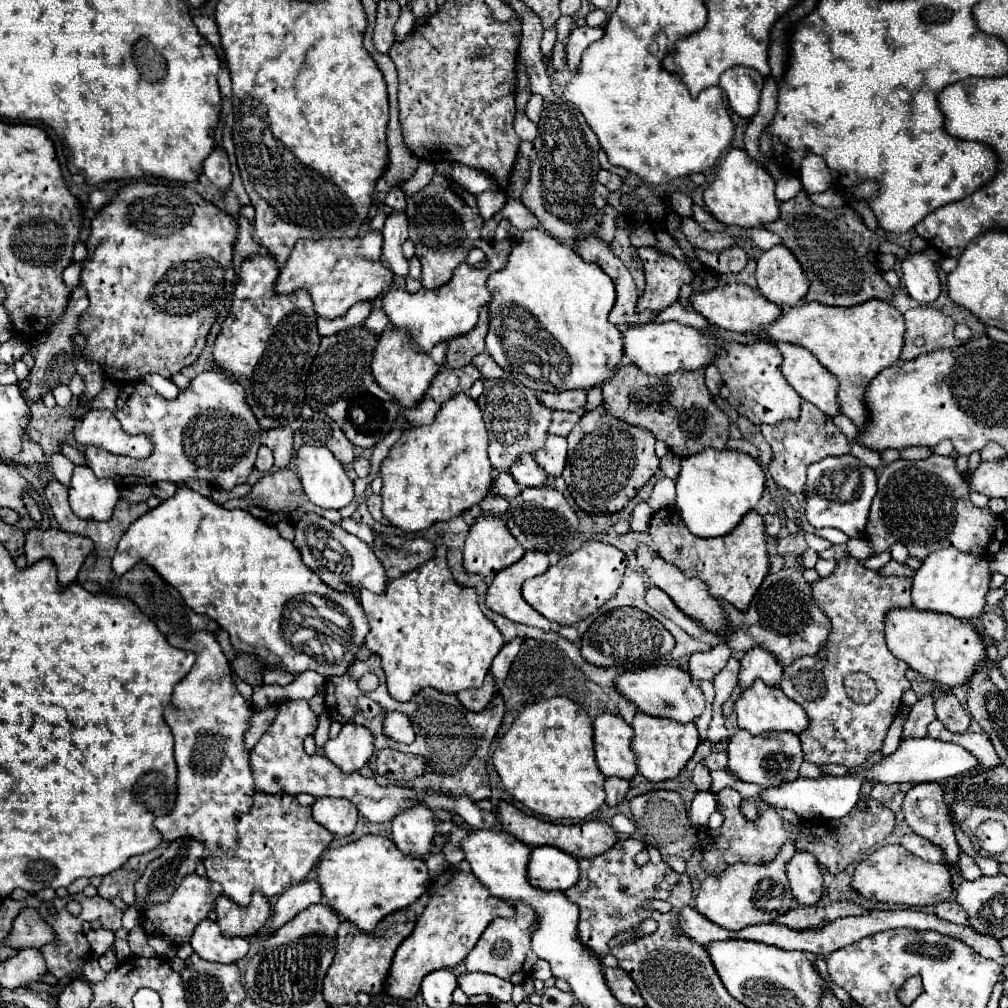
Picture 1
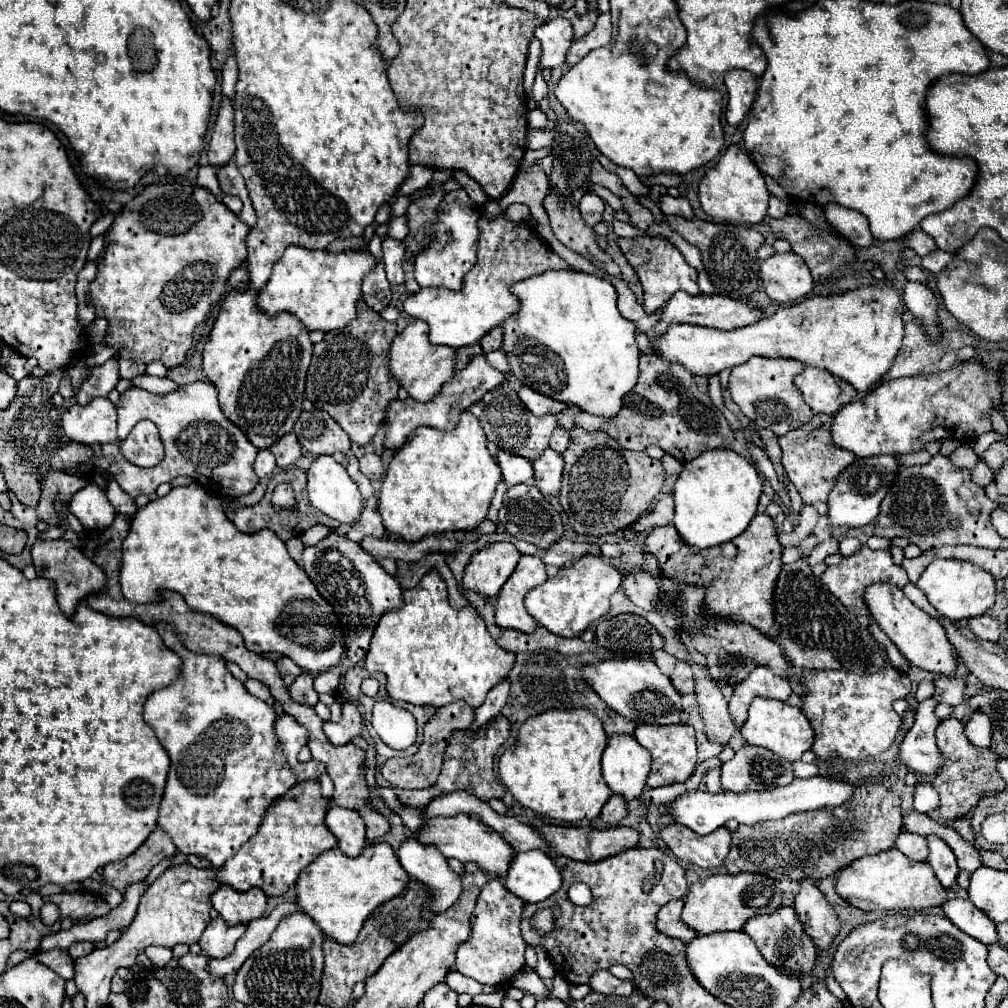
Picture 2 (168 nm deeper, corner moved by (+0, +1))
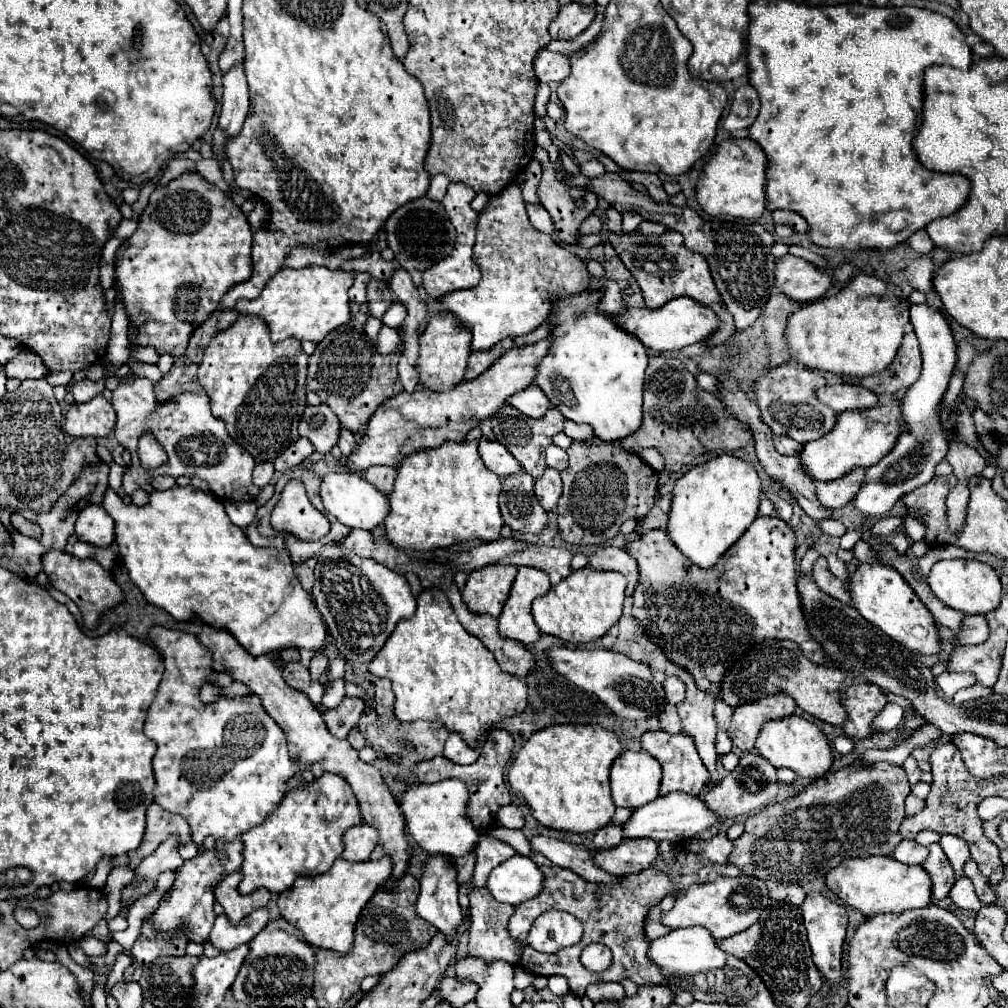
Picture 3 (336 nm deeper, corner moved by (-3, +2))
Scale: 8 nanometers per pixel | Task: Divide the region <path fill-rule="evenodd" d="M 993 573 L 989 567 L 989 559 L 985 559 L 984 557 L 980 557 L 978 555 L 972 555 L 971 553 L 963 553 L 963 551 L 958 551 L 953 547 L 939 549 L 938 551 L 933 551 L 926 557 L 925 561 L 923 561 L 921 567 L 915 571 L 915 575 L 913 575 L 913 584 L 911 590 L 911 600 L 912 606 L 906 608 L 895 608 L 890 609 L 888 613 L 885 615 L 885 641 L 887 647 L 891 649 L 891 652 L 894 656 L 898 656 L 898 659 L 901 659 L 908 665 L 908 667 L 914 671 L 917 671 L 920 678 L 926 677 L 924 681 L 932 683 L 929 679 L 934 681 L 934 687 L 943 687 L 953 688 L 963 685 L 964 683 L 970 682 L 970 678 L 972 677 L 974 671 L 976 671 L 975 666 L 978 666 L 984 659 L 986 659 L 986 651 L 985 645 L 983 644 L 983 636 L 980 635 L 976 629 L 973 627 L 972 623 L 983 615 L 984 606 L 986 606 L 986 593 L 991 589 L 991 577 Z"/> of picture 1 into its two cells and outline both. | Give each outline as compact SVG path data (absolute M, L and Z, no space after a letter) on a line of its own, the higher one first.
M953 547L933 551L913 575L912 606L917 610L935 611L963 621L974 622L983 615L986 593L991 589L992 575L989 559L963 553Z
M913 606L906 608L890 609L885 615L885 641L887 647L891 649L894 656L898 656L914 671L917 671L920 678L926 677L924 681L932 683L934 687L953 688L970 682L975 666L978 666L986 659L985 645L983 644L983 636L980 635L973 627L970 621L956 619L948 614L935 613L935 611L922 611L915 609Z

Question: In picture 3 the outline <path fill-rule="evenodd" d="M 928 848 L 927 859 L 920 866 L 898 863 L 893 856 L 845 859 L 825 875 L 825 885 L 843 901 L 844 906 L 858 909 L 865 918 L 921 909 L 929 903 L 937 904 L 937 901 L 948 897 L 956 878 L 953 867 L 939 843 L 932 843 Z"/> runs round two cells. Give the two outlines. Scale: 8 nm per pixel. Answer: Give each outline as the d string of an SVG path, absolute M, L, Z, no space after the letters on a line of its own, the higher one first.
M938 842L932 843L925 862L920 865L930 878L930 899L932 903L944 900L956 883L955 873L951 863L947 860L944 849Z
M869 856L845 859L825 875L825 885L844 906L858 909L865 918L921 909L932 903L930 878L920 866L898 863L893 856Z

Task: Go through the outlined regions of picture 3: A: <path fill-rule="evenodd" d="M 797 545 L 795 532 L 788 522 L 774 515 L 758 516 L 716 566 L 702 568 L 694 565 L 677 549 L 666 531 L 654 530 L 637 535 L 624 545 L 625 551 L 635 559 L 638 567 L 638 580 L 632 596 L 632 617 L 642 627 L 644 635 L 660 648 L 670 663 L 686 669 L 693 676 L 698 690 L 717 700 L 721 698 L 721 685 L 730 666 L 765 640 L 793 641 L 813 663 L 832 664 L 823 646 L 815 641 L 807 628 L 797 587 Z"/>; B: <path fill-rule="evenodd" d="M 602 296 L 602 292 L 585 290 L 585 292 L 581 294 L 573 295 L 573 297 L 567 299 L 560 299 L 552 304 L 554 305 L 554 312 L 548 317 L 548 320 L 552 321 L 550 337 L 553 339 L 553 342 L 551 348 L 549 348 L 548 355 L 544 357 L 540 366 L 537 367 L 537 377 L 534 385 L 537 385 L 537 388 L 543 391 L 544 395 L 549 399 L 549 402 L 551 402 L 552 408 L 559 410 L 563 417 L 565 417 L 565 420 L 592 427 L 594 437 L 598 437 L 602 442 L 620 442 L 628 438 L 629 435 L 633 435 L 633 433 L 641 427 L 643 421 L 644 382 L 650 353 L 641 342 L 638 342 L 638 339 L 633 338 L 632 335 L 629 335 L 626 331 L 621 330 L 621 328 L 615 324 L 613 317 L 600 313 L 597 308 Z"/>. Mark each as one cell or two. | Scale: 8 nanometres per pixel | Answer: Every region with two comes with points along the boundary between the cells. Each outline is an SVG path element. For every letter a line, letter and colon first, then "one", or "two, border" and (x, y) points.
A: one
B: one

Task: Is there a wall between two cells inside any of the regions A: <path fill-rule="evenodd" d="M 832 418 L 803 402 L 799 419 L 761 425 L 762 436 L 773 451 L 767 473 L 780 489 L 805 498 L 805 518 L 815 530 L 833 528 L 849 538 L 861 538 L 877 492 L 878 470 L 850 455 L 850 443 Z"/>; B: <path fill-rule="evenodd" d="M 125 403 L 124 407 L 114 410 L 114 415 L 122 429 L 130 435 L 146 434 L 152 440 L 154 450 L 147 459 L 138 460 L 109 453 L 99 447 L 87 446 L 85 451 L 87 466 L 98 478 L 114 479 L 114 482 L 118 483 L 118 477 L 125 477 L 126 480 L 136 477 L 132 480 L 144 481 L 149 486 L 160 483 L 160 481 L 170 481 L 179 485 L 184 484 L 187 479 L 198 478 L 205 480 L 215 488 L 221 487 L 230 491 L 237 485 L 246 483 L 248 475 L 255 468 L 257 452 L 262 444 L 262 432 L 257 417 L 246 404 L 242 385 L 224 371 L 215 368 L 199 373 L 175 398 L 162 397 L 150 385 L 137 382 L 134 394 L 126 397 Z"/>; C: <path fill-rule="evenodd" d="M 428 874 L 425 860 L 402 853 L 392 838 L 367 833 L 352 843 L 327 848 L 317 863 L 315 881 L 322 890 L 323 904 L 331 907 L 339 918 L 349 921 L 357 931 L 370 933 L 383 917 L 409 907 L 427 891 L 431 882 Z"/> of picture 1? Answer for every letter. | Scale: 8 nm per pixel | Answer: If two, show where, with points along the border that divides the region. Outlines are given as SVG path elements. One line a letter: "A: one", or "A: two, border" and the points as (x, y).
A: two, border (849, 454), (826, 456), (822, 460), (813, 462), (806, 470), (804, 496)
B: one
C: one

